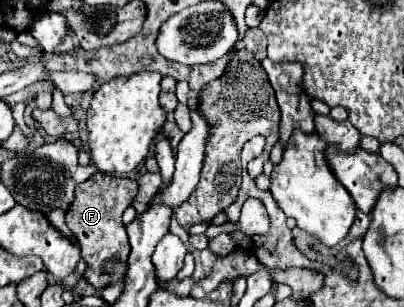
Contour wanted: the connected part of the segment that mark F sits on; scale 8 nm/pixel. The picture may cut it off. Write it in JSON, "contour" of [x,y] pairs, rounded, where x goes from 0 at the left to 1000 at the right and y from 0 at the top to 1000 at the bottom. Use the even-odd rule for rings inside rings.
{"contour":[[[233,564],[218,590],[188,603],[188,642],[168,674],[163,726],[193,779],[203,805],[203,844],[218,863],[208,902],[238,948],[252,948],[272,922],[302,922],[312,902],[322,792],[302,726],[302,694],[317,668],[327,668],[337,622],[342,596],[332,583],[277,577],[262,564]]]}

